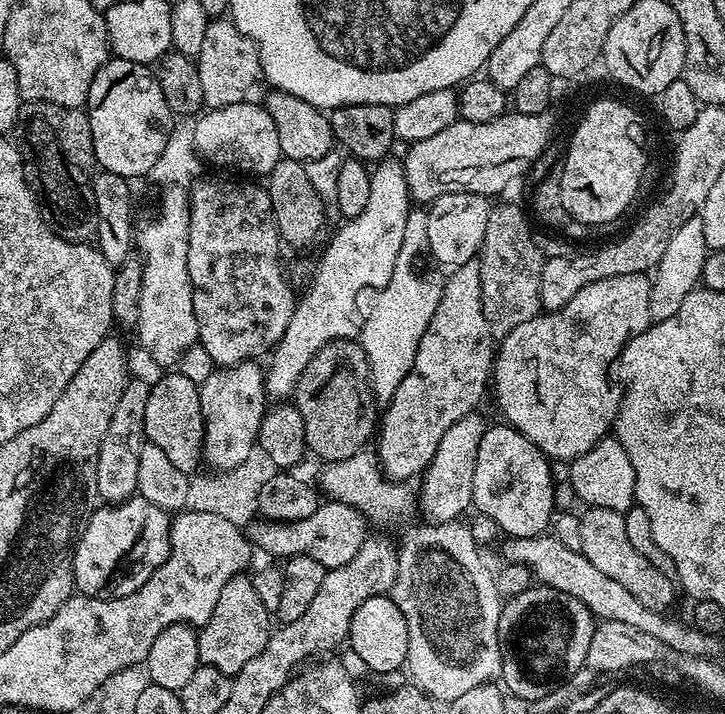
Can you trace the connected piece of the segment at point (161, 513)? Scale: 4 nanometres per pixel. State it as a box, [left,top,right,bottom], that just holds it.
[71,494,169,598]

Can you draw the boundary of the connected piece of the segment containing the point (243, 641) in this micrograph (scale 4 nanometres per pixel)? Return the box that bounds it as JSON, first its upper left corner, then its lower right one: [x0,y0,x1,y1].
[198,575,270,678]

